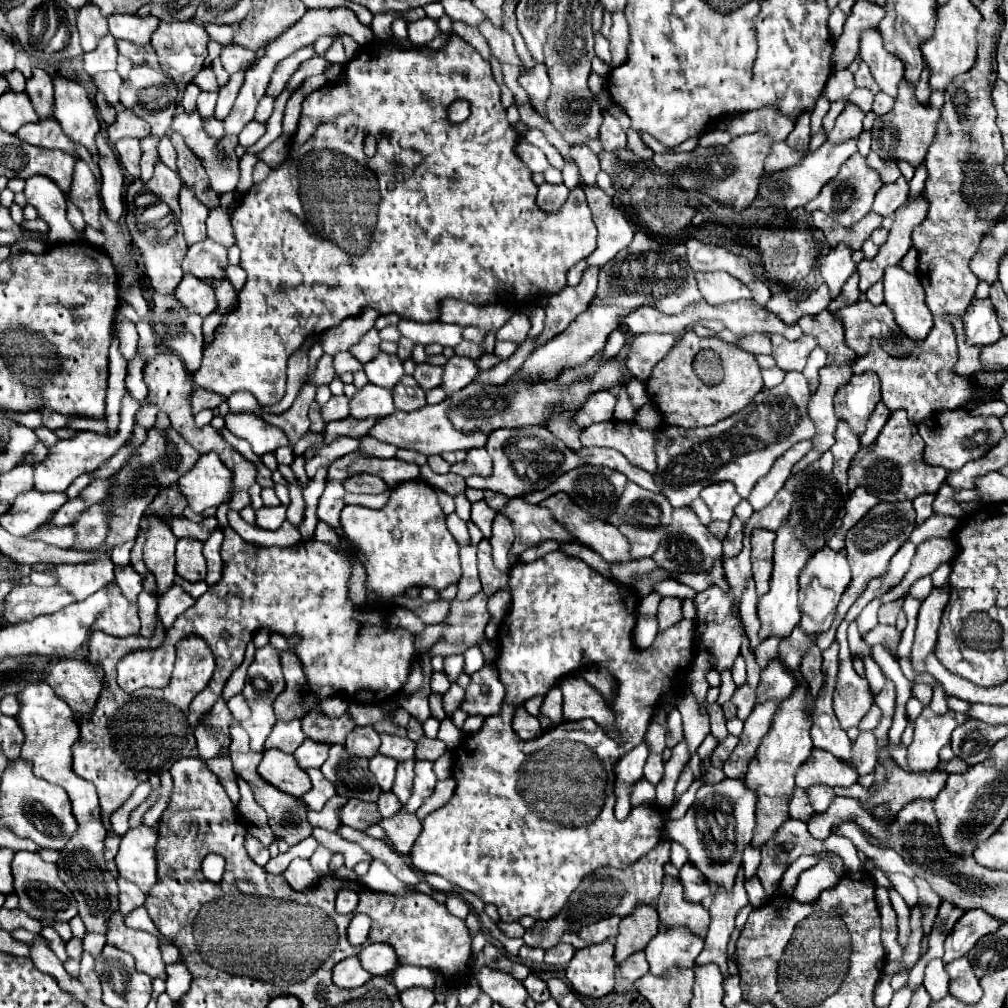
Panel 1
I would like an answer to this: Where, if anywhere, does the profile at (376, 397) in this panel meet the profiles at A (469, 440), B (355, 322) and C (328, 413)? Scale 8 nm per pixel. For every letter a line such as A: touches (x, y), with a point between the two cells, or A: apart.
A: touches (386, 416)
B: apart
C: touches (349, 407)

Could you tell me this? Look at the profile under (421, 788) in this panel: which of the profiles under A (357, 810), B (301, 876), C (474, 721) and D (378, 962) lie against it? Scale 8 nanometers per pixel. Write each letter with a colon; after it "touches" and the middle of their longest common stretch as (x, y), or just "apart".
A: apart
B: apart
C: apart
D: apart

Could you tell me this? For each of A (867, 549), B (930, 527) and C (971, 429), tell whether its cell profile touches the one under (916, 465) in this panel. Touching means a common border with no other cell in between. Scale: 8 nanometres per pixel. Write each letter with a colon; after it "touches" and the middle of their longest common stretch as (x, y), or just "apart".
A: touches (895, 501)
B: apart
C: touches (923, 455)

